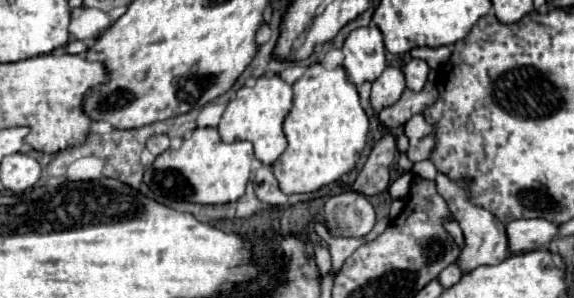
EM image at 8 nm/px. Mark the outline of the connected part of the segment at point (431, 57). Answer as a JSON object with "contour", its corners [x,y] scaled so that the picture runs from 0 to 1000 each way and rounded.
{"contour":[[[772,154],[772,161],[723,161],[723,168],[716,168],[720,195],[747,201],[747,215],[754,228],[761,228],[772,208],[779,208],[782,181],[786,181],[786,161],[779,161],[779,154]]]}

